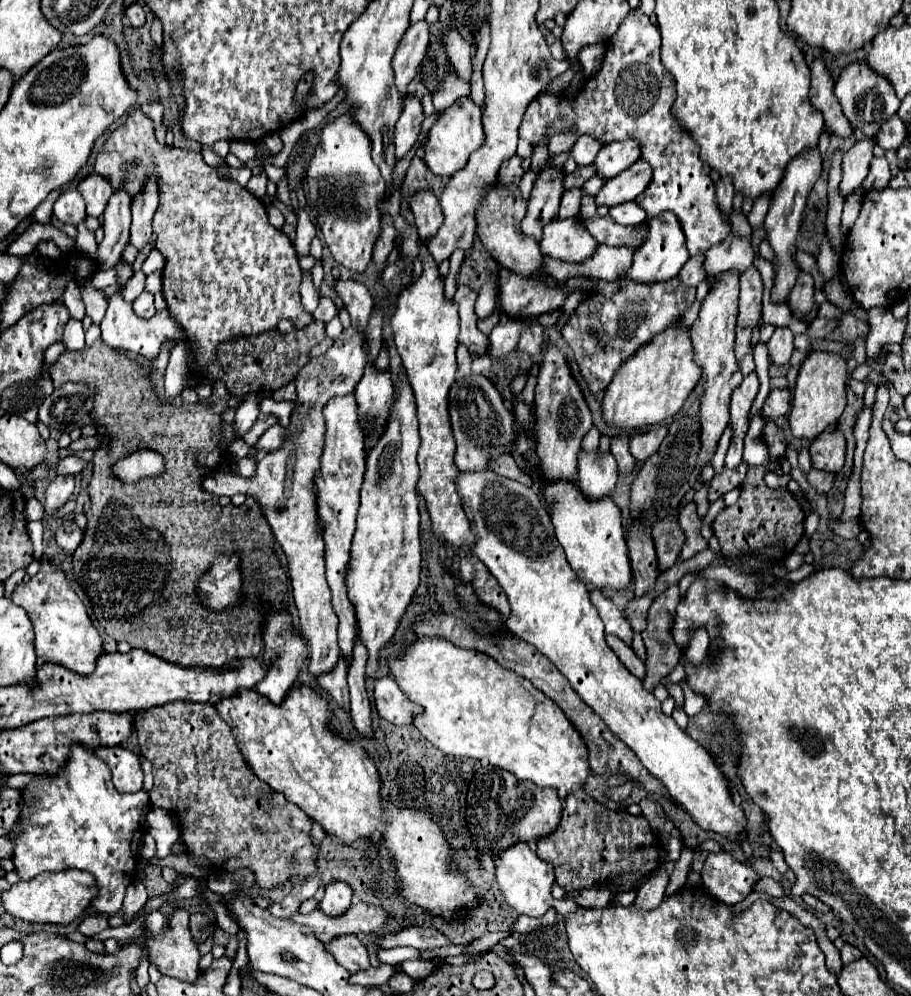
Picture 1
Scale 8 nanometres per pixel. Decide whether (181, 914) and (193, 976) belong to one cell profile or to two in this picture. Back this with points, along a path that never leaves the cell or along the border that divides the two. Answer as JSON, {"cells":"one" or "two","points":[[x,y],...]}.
{"cells":"one","points":[[186,945]]}

